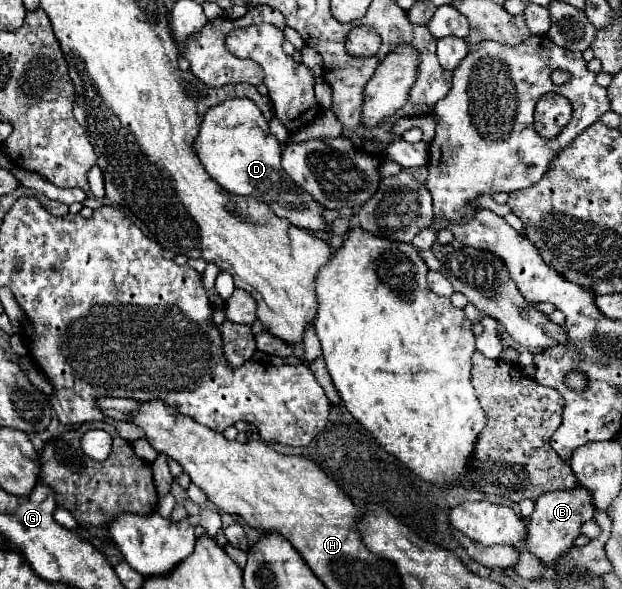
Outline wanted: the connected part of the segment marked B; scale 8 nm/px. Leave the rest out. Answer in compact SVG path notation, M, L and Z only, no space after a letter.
M576 486L570 492L550 492L540 496L534 502L534 512L530 516L530 534L528 534L528 550L534 552L540 562L554 564L560 554L572 548L574 538L580 536L580 526L592 520L594 510L590 504L590 496L582 486Z

